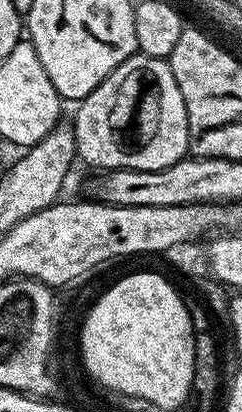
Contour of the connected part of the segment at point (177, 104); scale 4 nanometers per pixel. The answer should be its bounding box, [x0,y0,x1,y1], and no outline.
[72,53,190,171]

